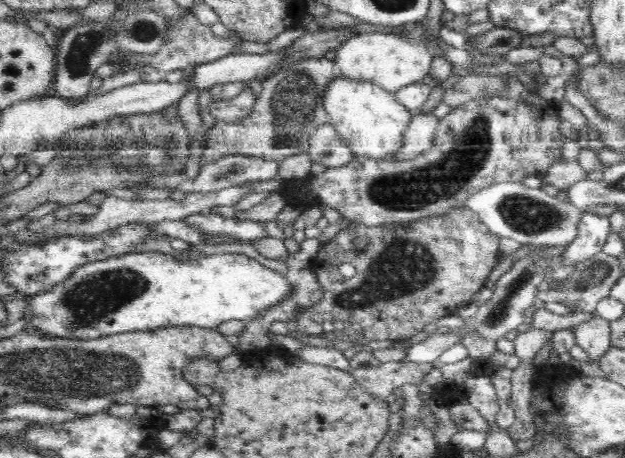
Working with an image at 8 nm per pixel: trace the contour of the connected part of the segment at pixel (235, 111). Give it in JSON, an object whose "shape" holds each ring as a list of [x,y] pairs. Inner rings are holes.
{"shape":[[[246,87],[232,99],[219,99],[208,105],[211,115],[227,123],[238,122],[254,112],[255,98],[251,88]]]}

